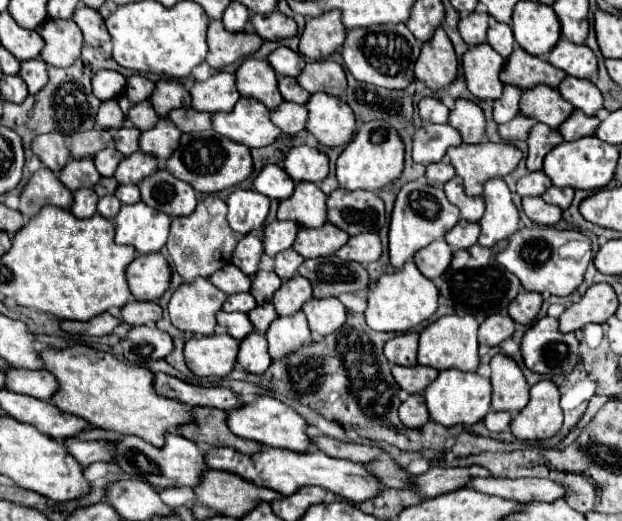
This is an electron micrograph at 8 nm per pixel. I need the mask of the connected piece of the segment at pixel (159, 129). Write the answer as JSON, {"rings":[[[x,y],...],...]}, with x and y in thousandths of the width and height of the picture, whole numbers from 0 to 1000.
{"rings":[[[257,226],[244,250],[232,250],[225,261],[225,288],[251,299],[257,311],[267,311],[273,296],[286,284],[293,253],[270,230]]]}

